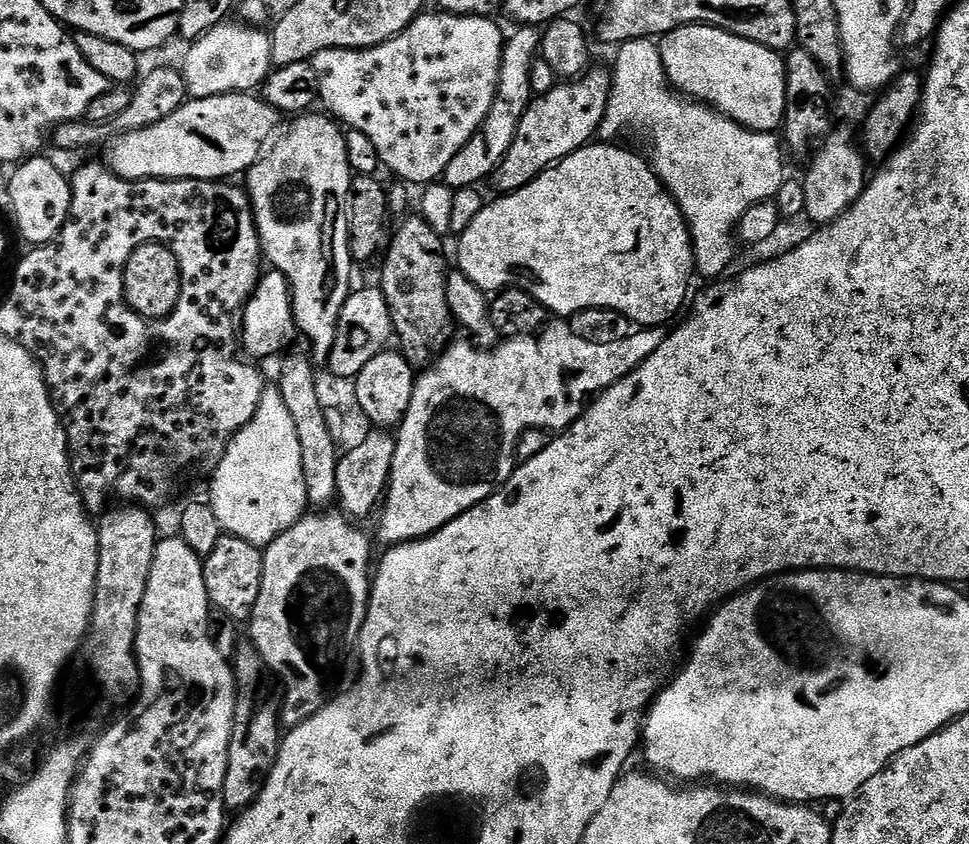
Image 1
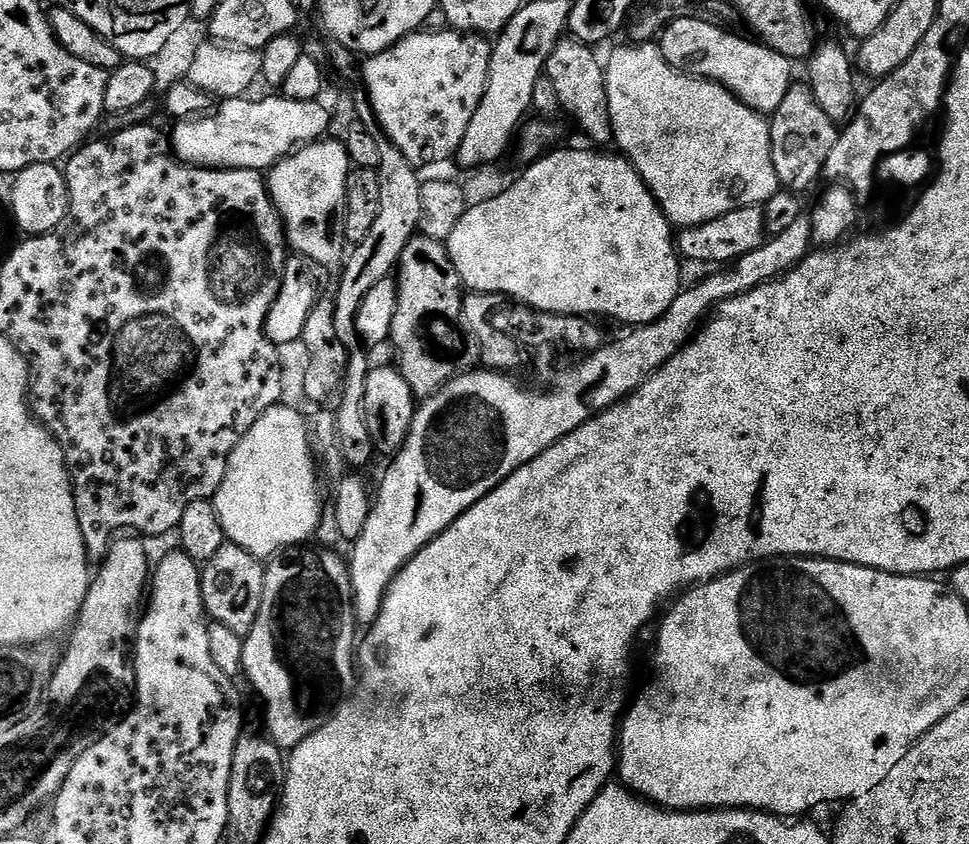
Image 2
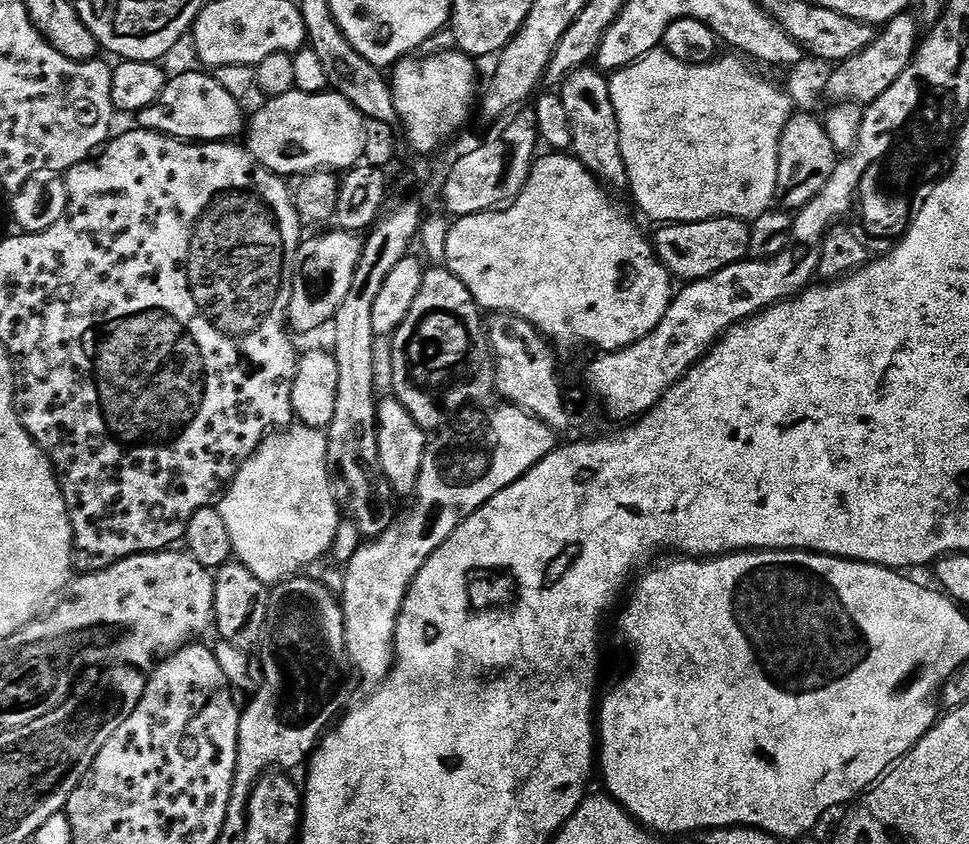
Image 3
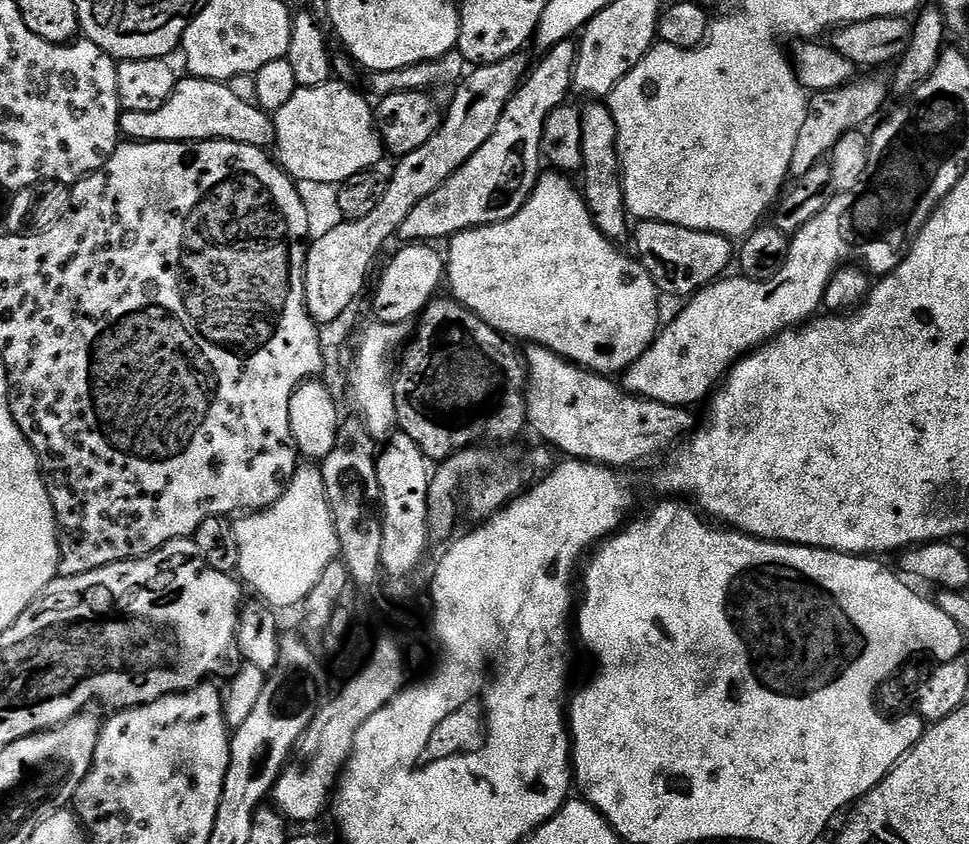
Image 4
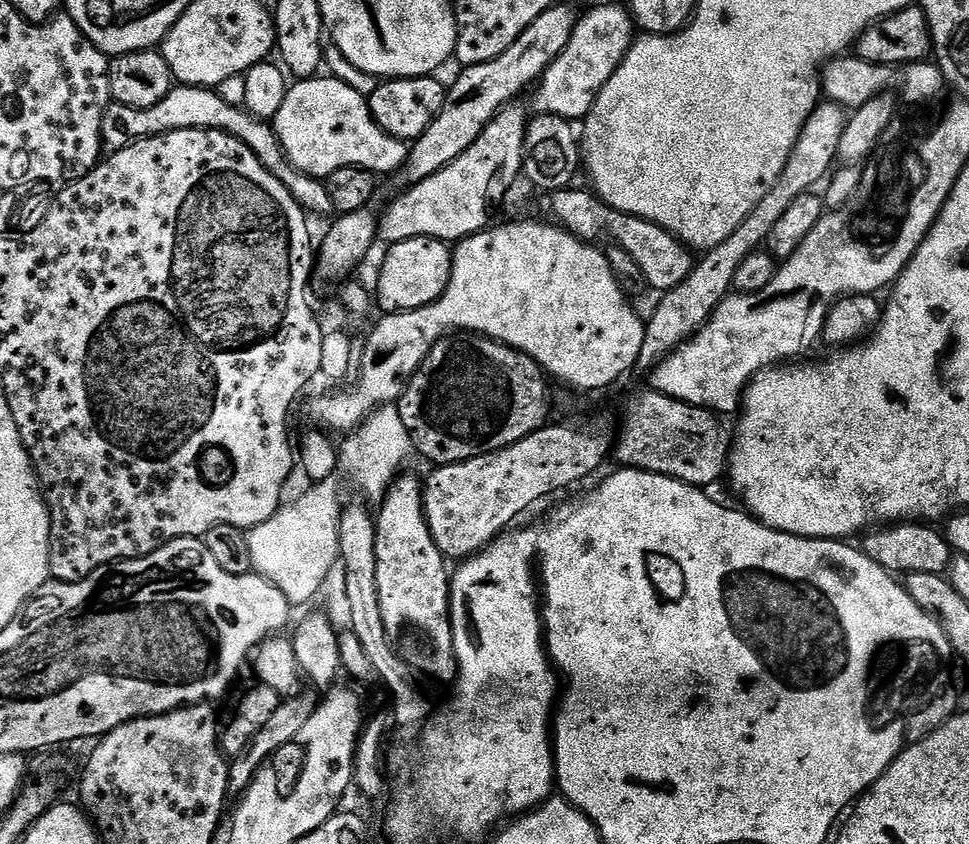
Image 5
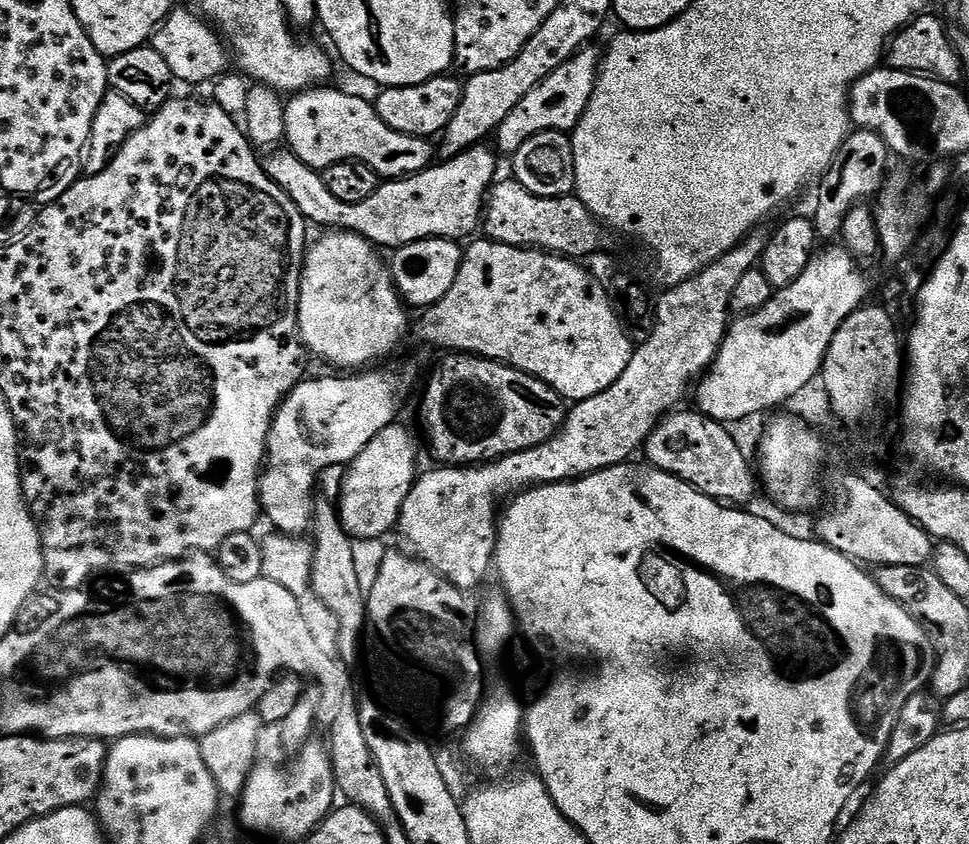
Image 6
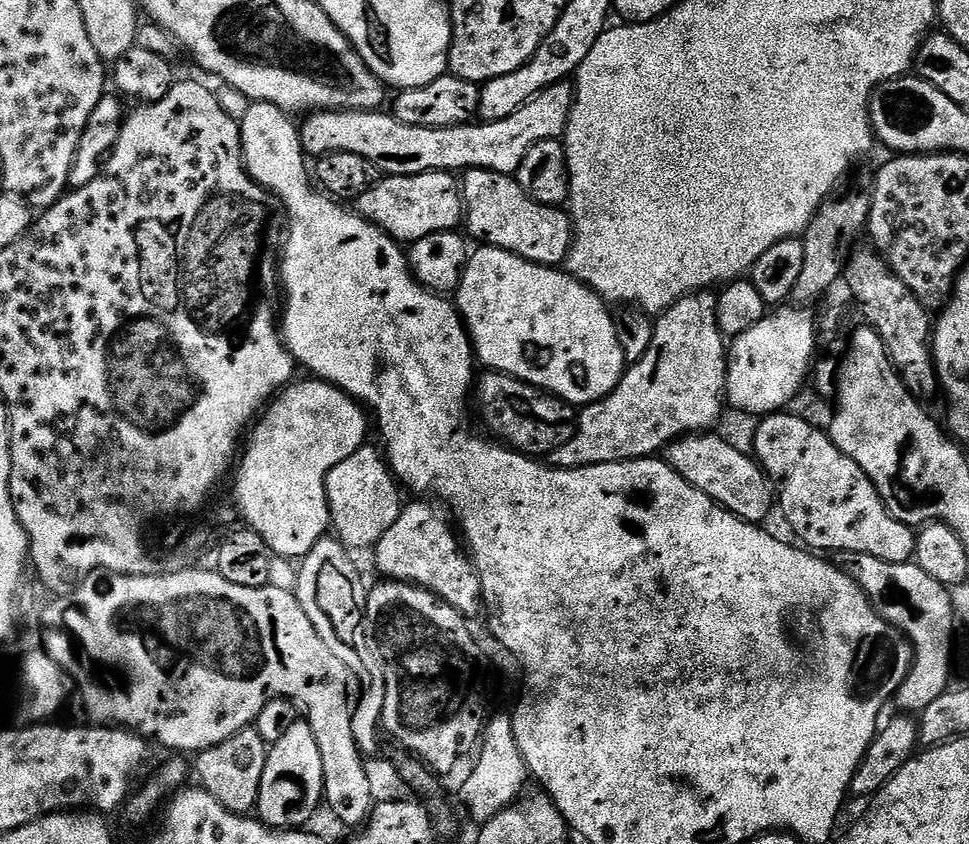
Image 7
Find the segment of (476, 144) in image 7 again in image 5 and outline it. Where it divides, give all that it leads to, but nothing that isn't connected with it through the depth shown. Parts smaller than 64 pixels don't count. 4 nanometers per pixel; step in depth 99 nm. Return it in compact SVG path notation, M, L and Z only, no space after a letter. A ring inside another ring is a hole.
M600 4L590 9L585 16L583 13L570 34L566 50L562 50L560 57L538 81L535 89L537 113L561 116L571 122L583 121L606 82L610 82L614 70L622 66L626 54L632 49L633 39L634 21L627 7ZM320 79L296 80L274 121L276 137L292 167L317 178L326 178L343 168L364 168L377 174L399 173L408 160L409 145L378 127L366 97L346 82Z

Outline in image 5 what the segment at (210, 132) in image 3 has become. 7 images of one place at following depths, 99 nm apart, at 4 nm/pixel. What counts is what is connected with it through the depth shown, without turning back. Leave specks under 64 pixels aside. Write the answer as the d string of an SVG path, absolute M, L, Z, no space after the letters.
M176 86L158 106L149 108L135 108L125 104L115 102L109 104L108 110L104 115L102 124L102 134L100 135L103 147L108 150L125 148L127 144L133 144L135 140L145 140L151 136L161 136L163 132L173 132L174 130L194 130L195 128L209 128L230 134L238 138L250 150L254 150L257 158L294 194L296 201L305 213L329 212L333 211L332 199L328 193L327 187L317 177L308 176L305 172L297 172L288 161L288 156L281 146L279 138L276 137L275 127L271 123L259 120L256 116L251 116L248 109L239 108L226 98L220 96L219 91L211 88L189 88L187 86Z

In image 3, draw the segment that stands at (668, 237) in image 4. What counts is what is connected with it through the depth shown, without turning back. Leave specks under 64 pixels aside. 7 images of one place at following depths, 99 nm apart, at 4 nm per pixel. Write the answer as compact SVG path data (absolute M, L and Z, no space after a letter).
M715 216L713 220L668 222L657 228L660 229L656 237L651 237L650 243L669 277L680 279L680 282L710 278L710 274L718 274L718 270L750 256L750 224L747 220Z

